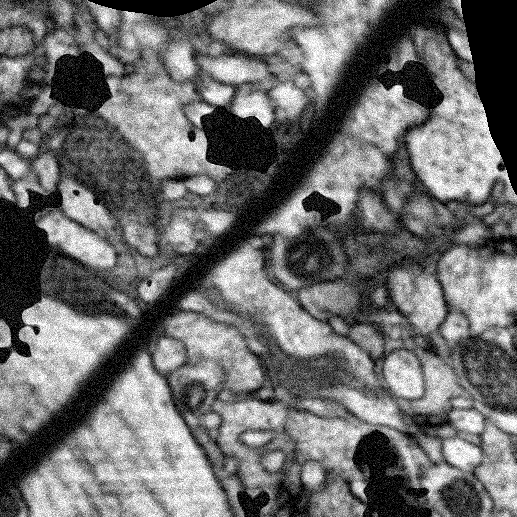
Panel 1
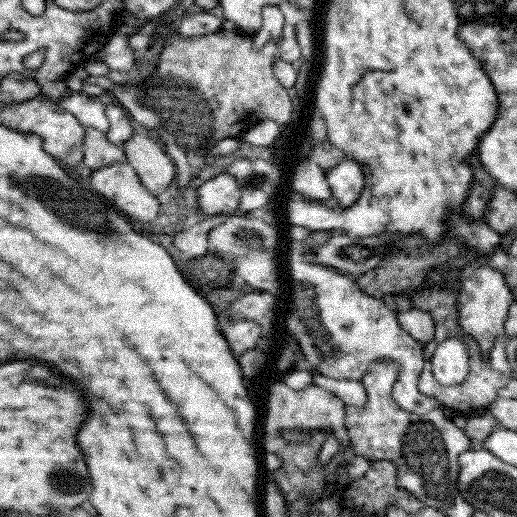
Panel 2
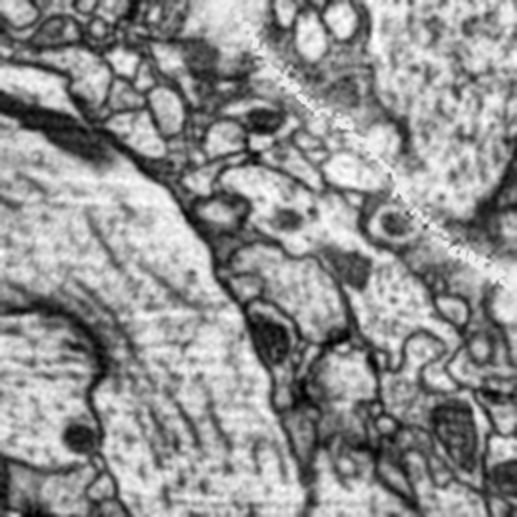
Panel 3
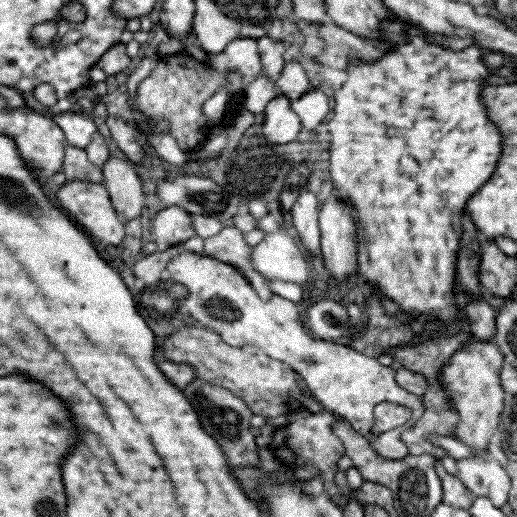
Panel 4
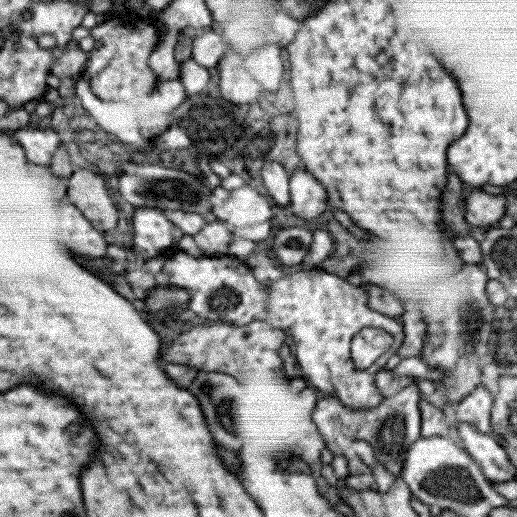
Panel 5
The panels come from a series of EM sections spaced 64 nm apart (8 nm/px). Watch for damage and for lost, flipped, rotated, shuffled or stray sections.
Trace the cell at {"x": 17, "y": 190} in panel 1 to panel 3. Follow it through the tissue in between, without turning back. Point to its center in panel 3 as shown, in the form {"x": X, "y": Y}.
{"x": 121, "y": 97}

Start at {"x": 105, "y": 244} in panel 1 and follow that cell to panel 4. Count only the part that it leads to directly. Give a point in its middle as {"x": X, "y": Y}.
{"x": 90, "y": 203}

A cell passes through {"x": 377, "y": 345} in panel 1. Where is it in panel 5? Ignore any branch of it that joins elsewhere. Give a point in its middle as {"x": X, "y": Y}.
{"x": 381, "y": 300}

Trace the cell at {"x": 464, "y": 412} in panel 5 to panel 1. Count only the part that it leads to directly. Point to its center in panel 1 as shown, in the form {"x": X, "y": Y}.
{"x": 464, "y": 420}

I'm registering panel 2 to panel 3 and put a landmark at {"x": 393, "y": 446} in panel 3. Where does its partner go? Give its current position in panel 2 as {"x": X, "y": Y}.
{"x": 365, "y": 482}

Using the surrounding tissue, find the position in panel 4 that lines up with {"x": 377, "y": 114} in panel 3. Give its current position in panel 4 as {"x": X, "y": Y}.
{"x": 332, "y": 185}

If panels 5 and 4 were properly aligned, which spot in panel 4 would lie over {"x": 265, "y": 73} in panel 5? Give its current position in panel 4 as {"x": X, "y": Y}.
{"x": 307, "y": 118}

